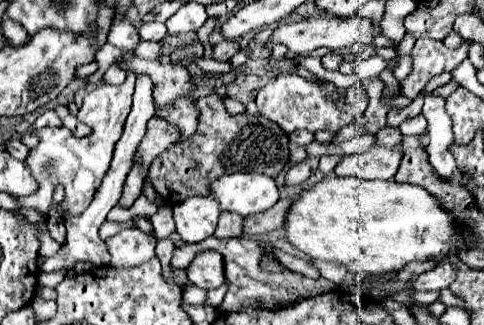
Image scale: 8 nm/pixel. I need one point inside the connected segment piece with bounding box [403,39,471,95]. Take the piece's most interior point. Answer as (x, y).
(430, 57)

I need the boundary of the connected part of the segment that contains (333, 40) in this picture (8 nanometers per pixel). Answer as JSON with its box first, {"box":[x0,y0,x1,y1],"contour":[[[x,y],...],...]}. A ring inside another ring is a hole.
{"box":[265,17,379,55],"contour":[[[309,17],[297,23],[283,23],[279,25],[271,39],[265,43],[267,49],[273,49],[275,45],[285,45],[289,47],[289,51],[293,51],[295,55],[307,55],[315,49],[327,47],[327,49],[345,49],[351,45],[369,45],[373,41],[375,35],[379,35],[379,27],[373,27],[373,23],[365,17],[351,17],[351,19],[335,19],[335,17]]]}

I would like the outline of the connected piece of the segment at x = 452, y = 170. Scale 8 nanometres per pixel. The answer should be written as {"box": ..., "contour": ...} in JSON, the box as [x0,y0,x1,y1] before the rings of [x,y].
{"box":[423,93,457,179],"contour":[[[433,93],[427,95],[423,105],[423,115],[429,123],[427,153],[429,153],[431,167],[435,169],[437,175],[451,179],[457,173],[455,159],[449,151],[449,147],[455,143],[455,137],[453,137],[453,121],[449,119],[449,113],[445,109],[445,99]]]}

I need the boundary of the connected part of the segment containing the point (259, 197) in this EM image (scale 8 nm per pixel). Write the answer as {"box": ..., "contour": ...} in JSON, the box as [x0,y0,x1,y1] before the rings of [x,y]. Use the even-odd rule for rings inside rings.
{"box":[213,171,279,217],"contour":[[[239,171],[213,181],[213,197],[221,203],[223,211],[249,217],[273,207],[279,201],[279,187],[273,177]]]}

